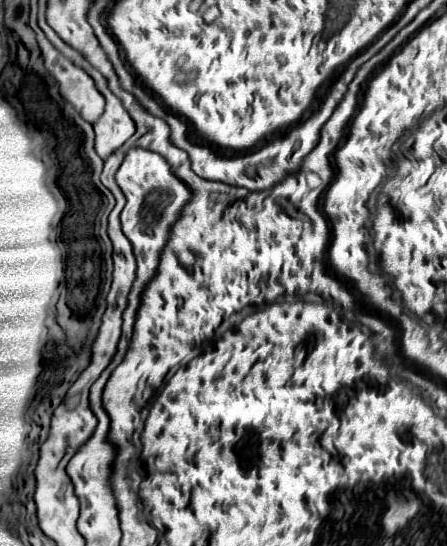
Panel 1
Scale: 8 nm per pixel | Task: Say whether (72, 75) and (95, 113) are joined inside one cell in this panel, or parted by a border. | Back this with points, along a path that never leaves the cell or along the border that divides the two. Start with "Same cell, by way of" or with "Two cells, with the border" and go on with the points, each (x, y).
Same cell, by way of (82, 94)

